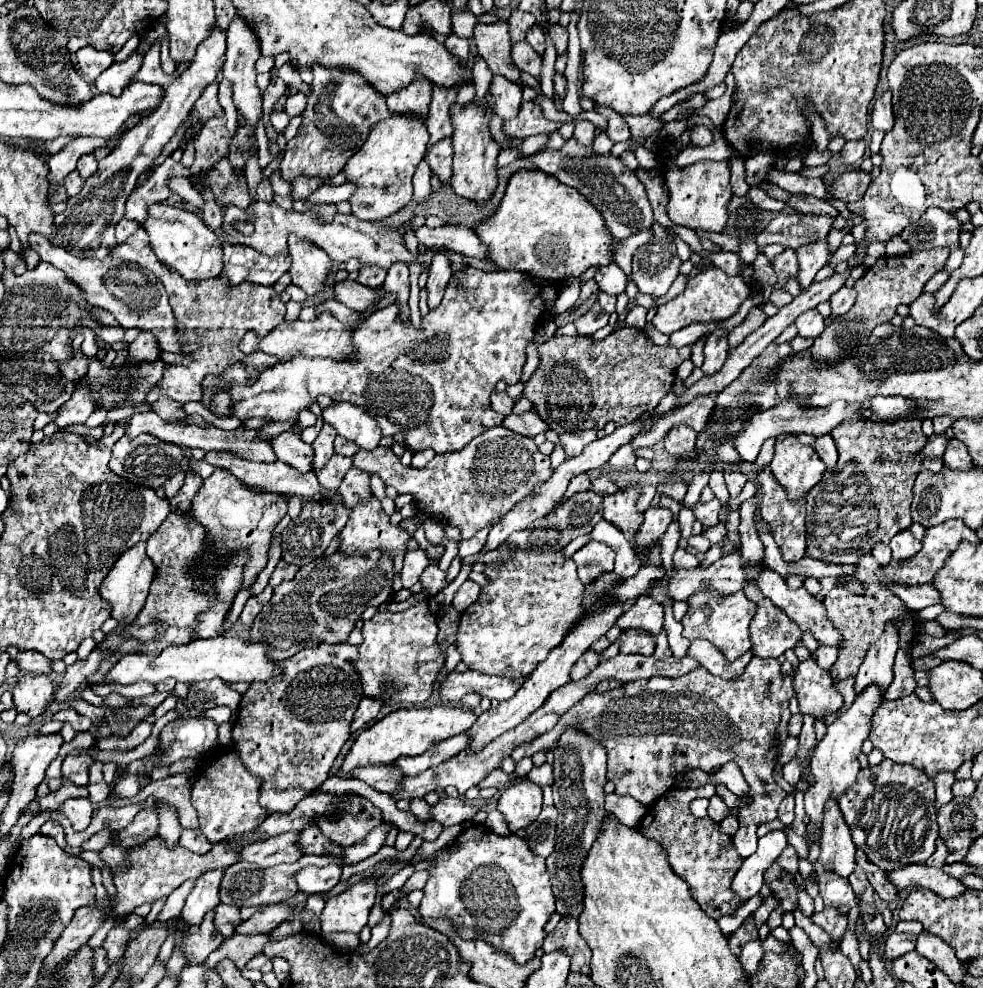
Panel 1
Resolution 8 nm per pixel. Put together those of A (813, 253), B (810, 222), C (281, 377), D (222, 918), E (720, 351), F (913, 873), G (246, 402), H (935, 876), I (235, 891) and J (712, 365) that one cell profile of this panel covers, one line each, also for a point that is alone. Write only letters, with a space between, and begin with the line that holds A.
A
B
C G
D
E J
F H
I

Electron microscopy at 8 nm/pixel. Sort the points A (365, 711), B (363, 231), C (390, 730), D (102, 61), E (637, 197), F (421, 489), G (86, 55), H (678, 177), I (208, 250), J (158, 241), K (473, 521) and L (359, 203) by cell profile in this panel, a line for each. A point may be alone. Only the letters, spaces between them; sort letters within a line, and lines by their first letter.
A
B
C
D G
E
F K
H
I J
L

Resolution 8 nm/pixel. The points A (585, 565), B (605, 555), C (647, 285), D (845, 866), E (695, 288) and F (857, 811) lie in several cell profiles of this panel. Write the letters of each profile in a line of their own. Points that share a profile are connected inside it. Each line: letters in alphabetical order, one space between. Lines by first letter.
A B
C
D
E
F

